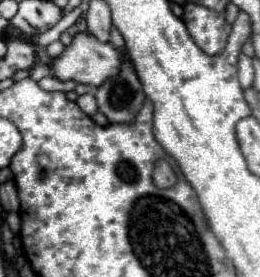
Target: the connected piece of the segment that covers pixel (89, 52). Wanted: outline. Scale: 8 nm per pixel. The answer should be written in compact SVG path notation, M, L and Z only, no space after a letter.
M77 33L63 53L49 61L53 77L59 81L73 79L85 85L103 85L105 79L119 73L121 55L109 43L99 43L89 33Z

